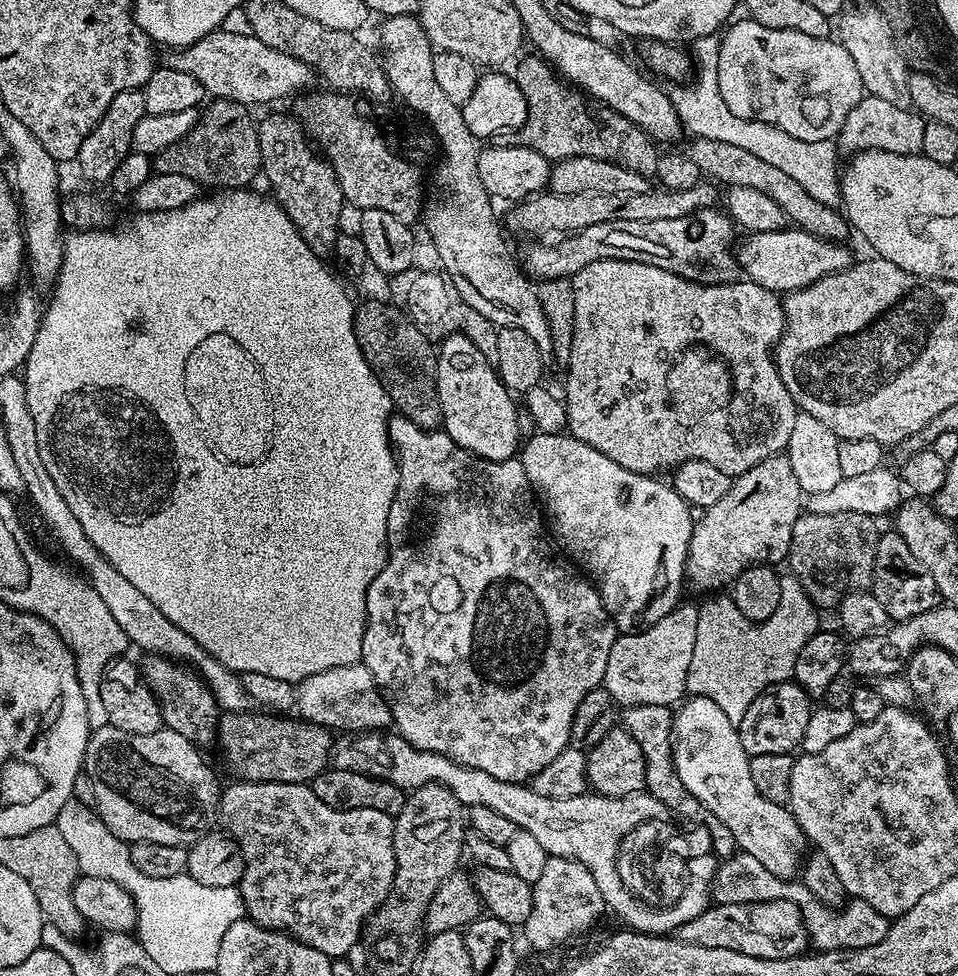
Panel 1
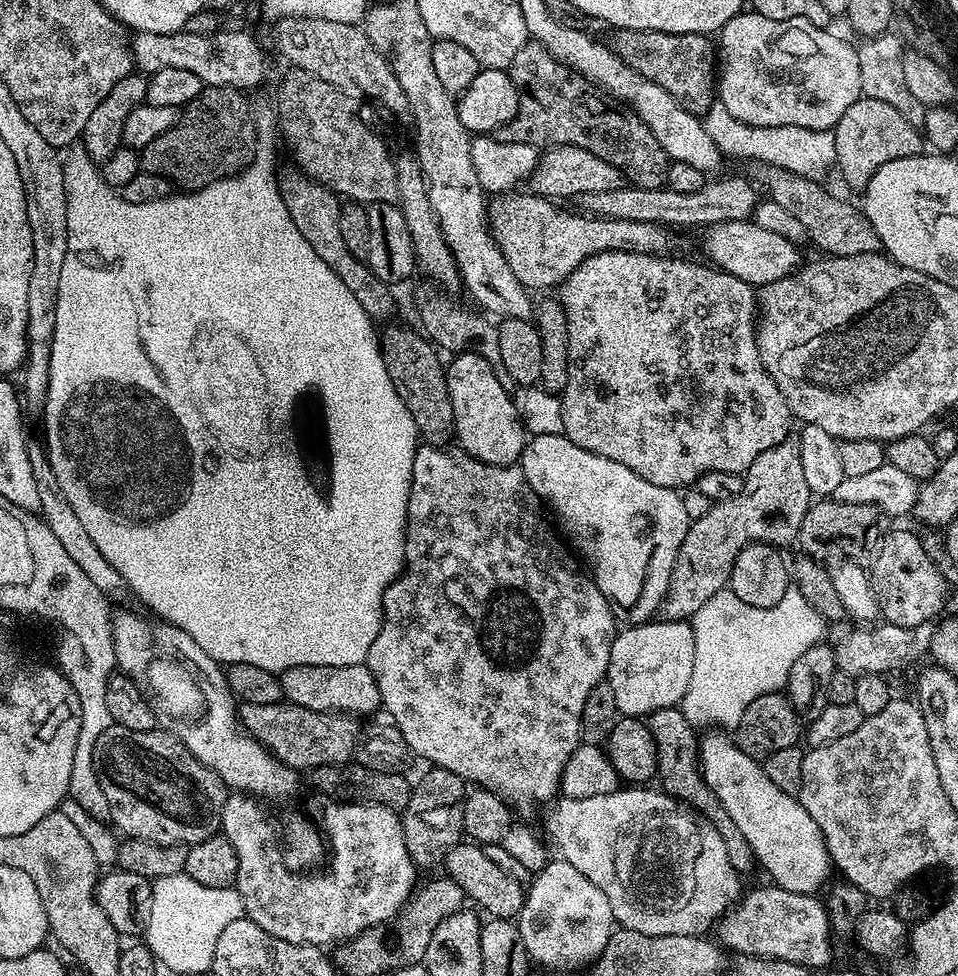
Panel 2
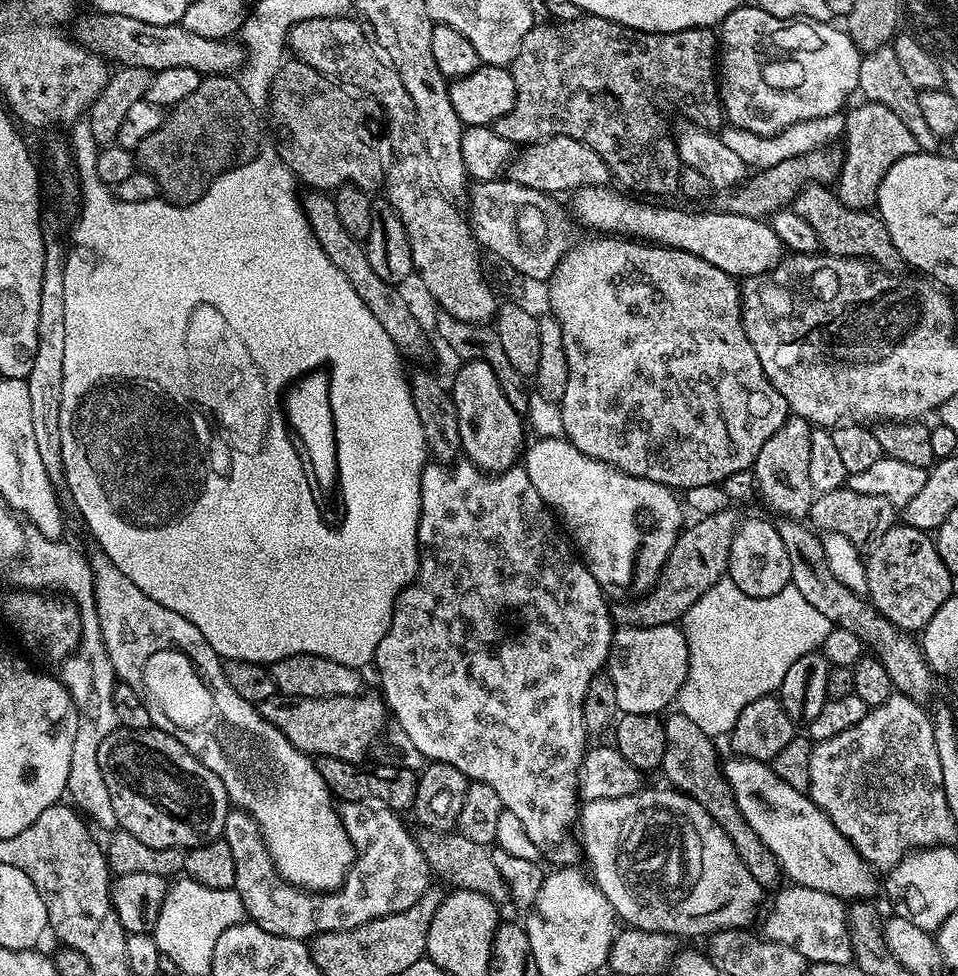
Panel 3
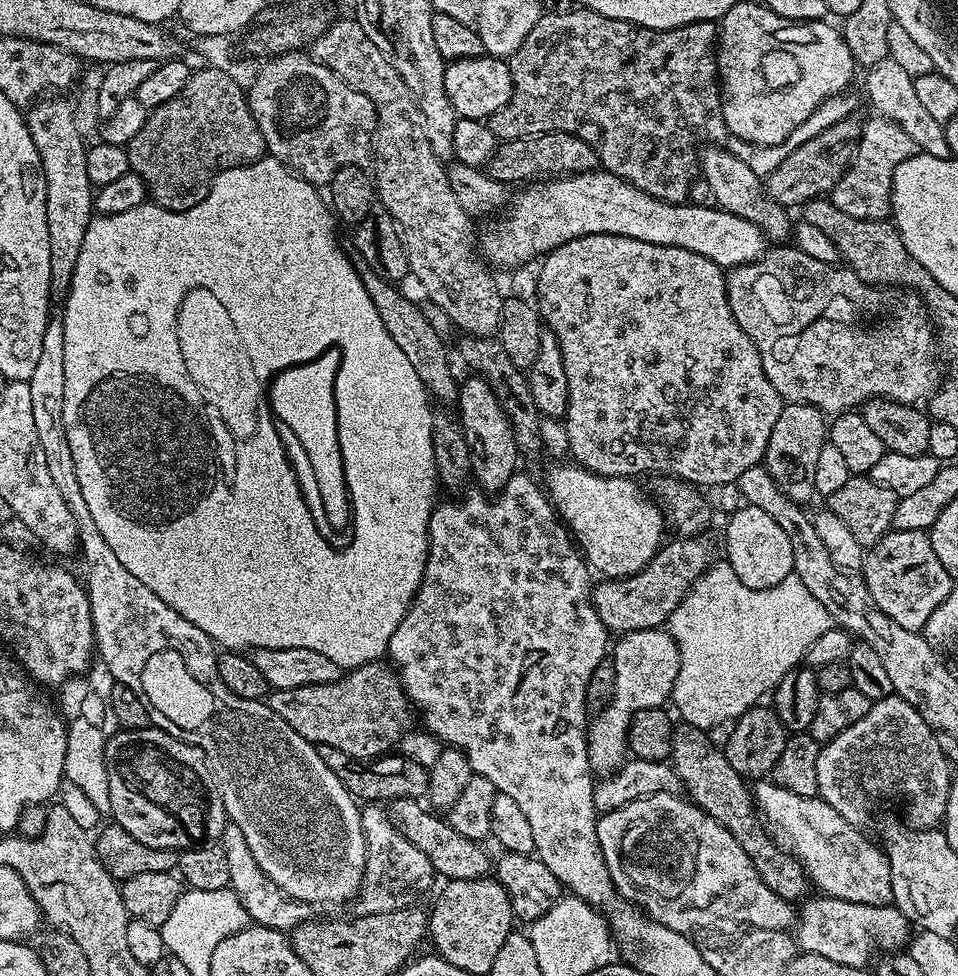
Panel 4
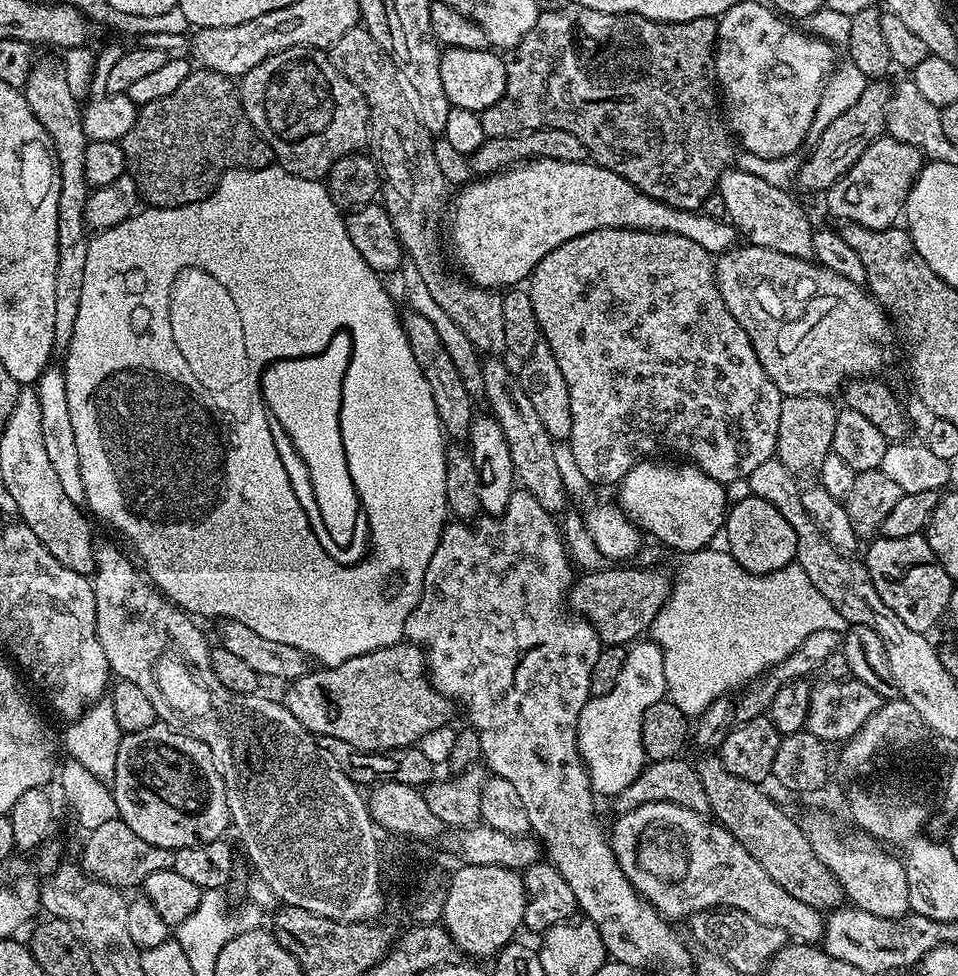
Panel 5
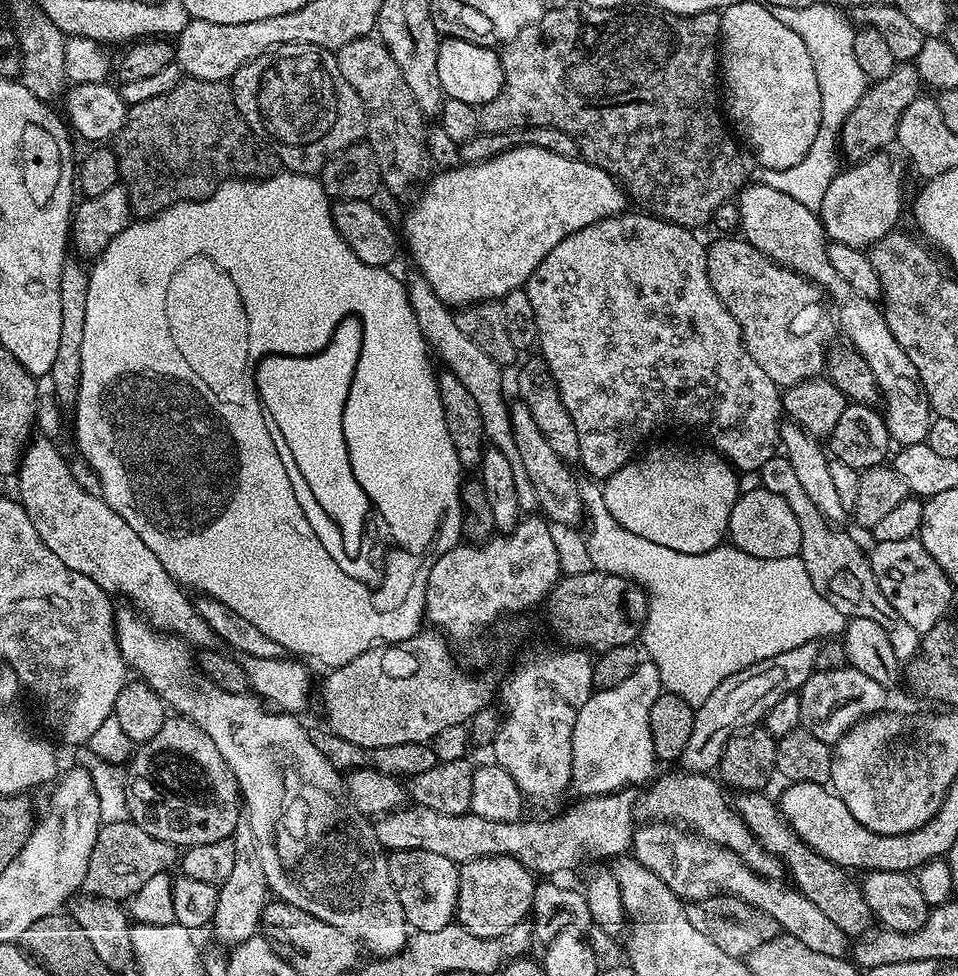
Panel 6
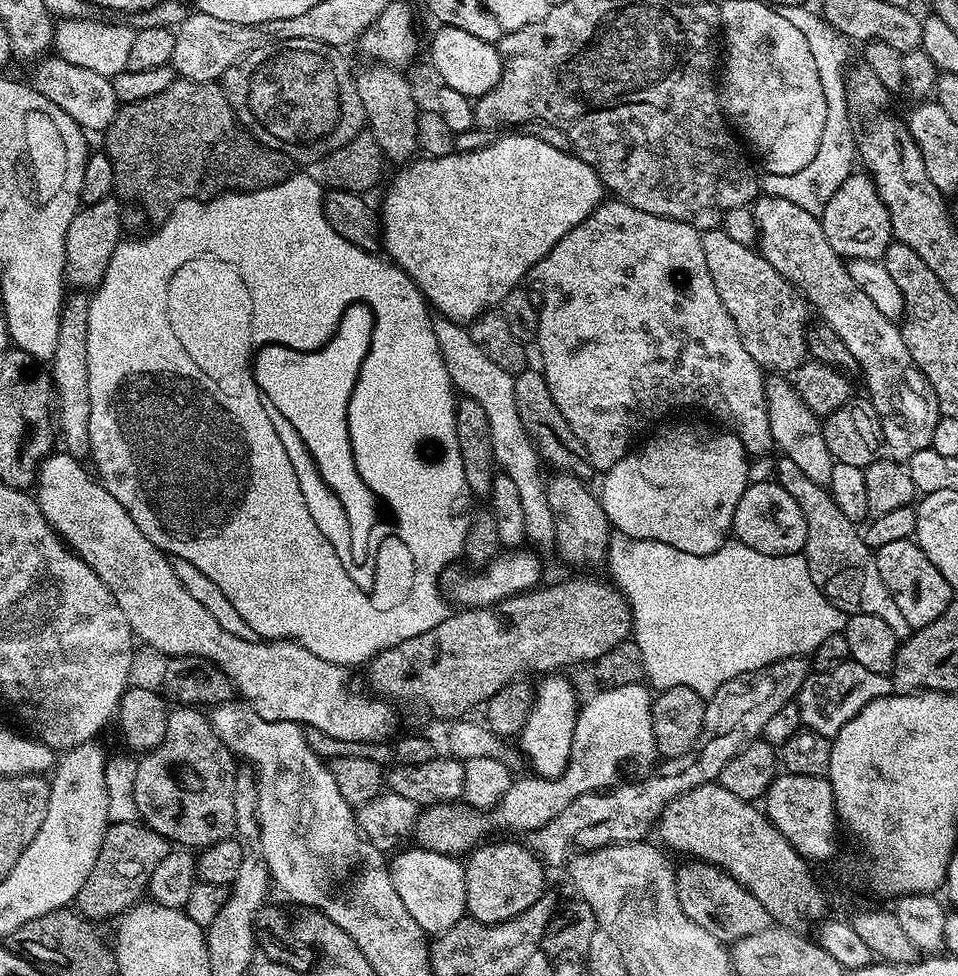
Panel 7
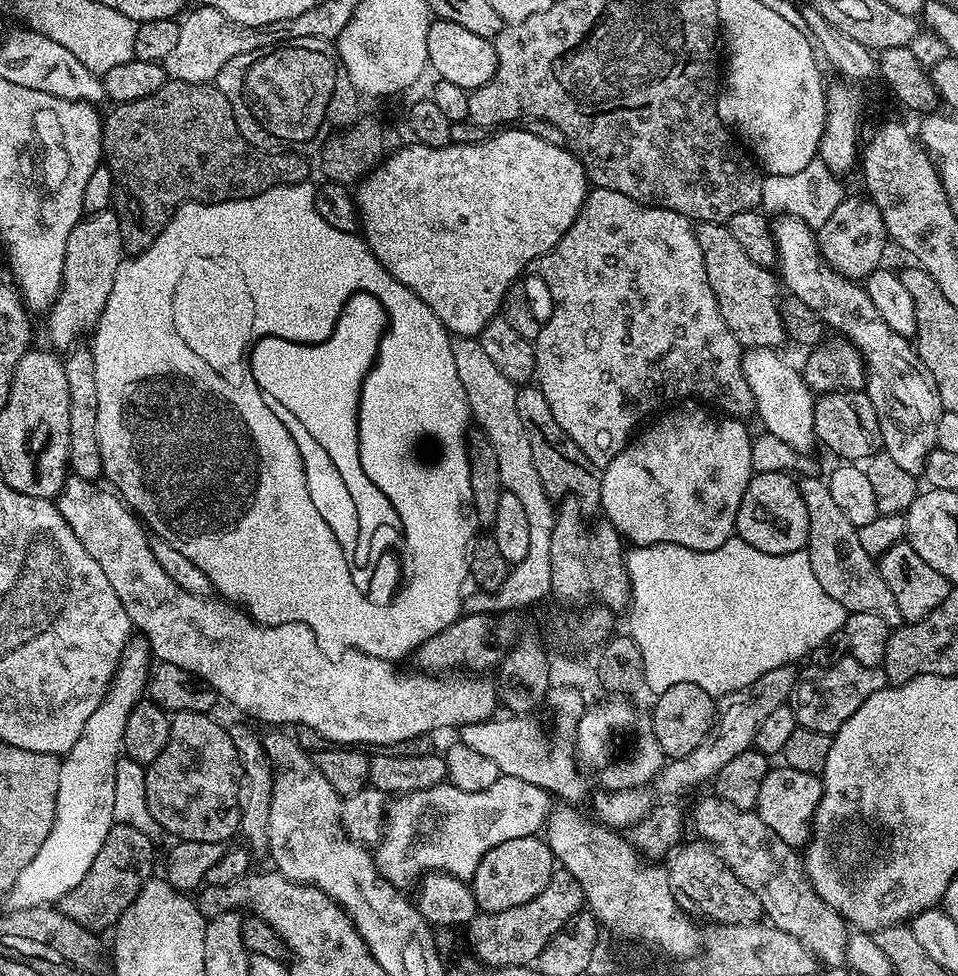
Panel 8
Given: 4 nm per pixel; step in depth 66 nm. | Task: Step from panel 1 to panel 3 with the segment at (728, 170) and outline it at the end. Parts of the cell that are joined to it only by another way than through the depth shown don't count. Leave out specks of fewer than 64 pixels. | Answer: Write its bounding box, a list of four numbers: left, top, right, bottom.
[790,184,902,273]

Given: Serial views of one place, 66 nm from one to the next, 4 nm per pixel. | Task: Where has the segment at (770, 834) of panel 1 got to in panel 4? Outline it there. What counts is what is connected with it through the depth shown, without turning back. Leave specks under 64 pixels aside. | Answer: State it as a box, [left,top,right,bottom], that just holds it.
[754,778,891,906]

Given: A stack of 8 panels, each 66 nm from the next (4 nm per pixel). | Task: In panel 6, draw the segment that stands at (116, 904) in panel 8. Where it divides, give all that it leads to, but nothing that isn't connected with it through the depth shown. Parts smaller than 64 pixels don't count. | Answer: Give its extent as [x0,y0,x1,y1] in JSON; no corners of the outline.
[82,820,178,902]

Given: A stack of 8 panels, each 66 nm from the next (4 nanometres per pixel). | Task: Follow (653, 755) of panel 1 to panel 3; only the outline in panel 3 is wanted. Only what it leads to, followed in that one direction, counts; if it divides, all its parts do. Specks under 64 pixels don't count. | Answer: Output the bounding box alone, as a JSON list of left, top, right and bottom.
[662,710,782,890]

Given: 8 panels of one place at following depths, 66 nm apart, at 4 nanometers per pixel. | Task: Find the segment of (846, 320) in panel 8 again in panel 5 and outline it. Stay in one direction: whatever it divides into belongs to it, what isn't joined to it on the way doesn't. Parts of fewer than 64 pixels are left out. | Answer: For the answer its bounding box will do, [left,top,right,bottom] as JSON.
[718,166,814,260]

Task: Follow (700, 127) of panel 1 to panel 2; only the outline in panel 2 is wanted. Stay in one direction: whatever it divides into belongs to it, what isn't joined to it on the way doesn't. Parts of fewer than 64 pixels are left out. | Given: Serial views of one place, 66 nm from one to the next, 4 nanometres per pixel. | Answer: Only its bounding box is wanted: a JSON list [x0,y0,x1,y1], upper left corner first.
[707,110,836,181]

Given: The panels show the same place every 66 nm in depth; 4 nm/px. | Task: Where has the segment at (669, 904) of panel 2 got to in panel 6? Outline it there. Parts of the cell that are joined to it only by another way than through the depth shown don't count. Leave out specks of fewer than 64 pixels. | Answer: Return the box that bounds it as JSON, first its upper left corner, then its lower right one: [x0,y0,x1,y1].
[631,822,850,957]

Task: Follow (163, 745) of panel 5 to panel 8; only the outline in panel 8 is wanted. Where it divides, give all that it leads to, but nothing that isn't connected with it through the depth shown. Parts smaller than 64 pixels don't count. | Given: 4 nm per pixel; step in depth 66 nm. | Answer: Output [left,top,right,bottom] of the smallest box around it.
[145,712,240,844]

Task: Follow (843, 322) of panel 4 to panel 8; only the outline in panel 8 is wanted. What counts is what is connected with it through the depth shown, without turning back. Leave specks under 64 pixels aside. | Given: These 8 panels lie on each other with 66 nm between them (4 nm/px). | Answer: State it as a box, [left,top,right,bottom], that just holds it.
[695,222,786,349]

